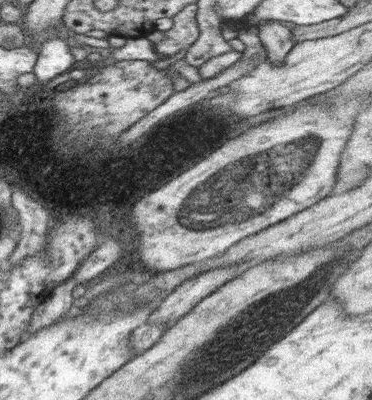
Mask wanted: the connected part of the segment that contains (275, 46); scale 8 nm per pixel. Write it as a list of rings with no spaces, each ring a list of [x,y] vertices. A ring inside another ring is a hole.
[[[260,20],[256,25],[259,39],[266,53],[267,59],[274,64],[282,64],[287,52],[294,46],[291,26],[275,20]]]

